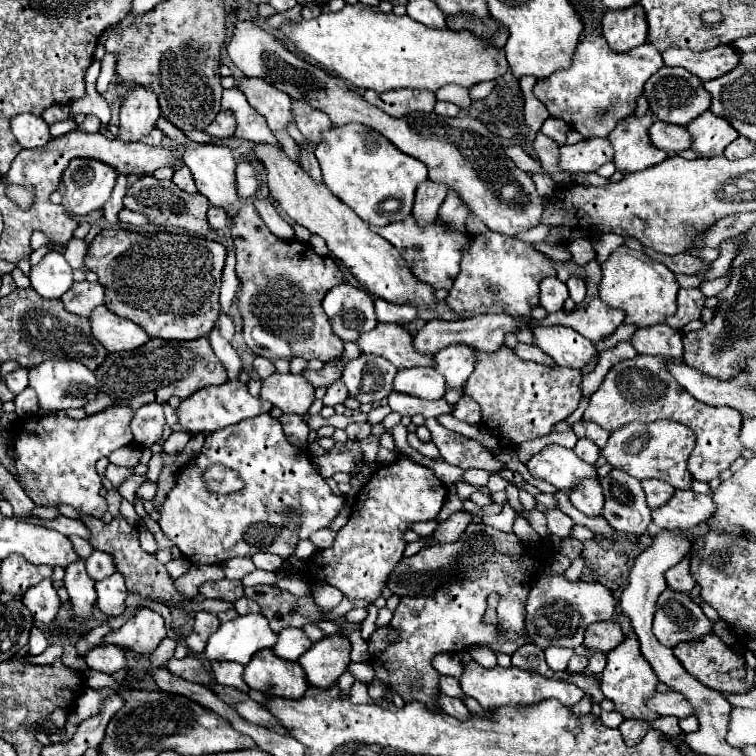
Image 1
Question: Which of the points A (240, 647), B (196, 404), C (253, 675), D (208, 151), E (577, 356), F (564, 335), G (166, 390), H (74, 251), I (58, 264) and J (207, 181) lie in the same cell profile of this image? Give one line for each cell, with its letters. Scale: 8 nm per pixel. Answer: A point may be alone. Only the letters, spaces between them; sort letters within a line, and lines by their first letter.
A
B
C
D J
E F
G
H
I

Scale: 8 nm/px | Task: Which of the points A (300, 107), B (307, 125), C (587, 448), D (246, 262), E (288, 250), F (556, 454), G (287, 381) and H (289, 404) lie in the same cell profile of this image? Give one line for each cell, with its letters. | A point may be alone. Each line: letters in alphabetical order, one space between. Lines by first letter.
A B
C
D E
F
G H

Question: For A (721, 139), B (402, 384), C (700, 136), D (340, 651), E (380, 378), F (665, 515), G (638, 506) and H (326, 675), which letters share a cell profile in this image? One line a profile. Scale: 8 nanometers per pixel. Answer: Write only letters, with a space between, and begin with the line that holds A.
A C
B
D H
E
F
G

